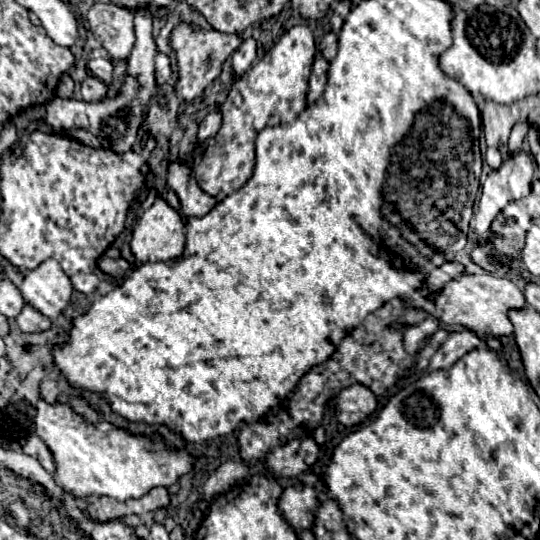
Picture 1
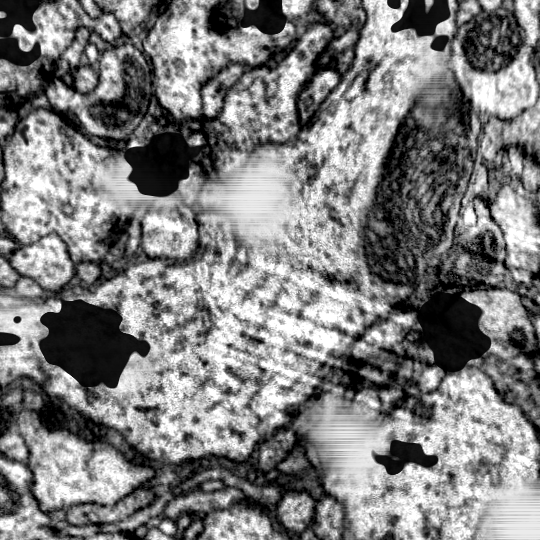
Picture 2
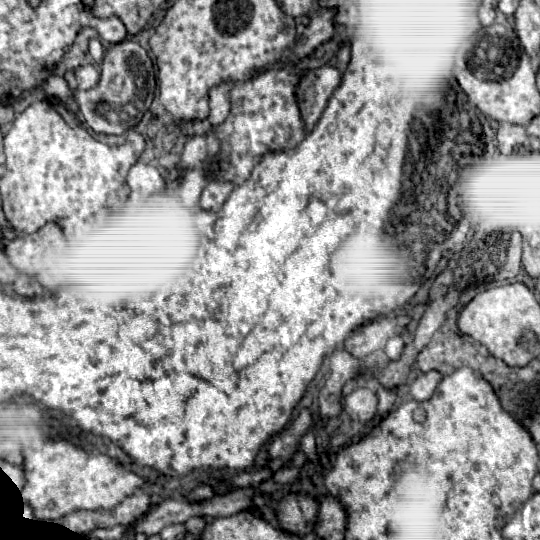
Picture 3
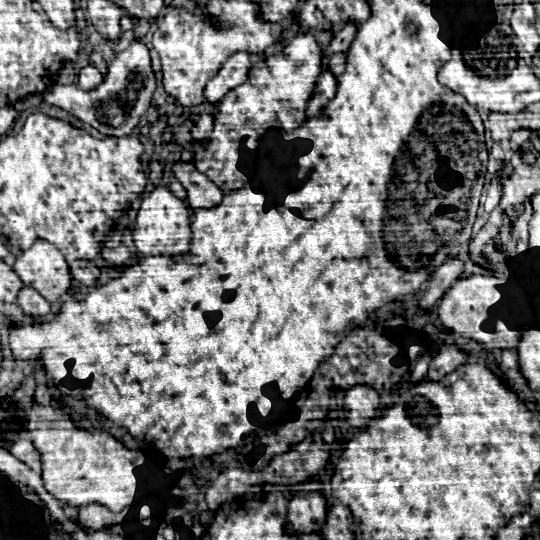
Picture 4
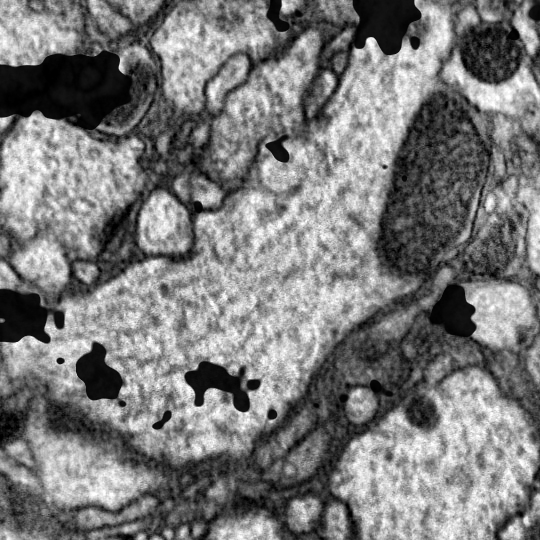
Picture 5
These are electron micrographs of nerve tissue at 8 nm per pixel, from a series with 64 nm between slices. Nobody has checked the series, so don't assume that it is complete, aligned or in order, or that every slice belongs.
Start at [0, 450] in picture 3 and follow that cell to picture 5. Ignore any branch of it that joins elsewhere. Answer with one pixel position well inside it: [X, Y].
[18, 450]

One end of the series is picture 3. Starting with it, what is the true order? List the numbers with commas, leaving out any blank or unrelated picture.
3, 2, 5, 4, 1

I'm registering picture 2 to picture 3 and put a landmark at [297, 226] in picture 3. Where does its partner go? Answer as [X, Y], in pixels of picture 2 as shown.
[289, 225]

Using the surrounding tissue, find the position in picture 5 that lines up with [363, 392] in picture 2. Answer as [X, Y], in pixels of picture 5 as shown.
[357, 390]

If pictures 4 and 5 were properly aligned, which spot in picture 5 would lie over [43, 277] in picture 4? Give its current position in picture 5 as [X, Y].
[43, 277]

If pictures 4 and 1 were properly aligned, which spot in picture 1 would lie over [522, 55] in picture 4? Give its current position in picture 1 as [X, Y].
[530, 39]

